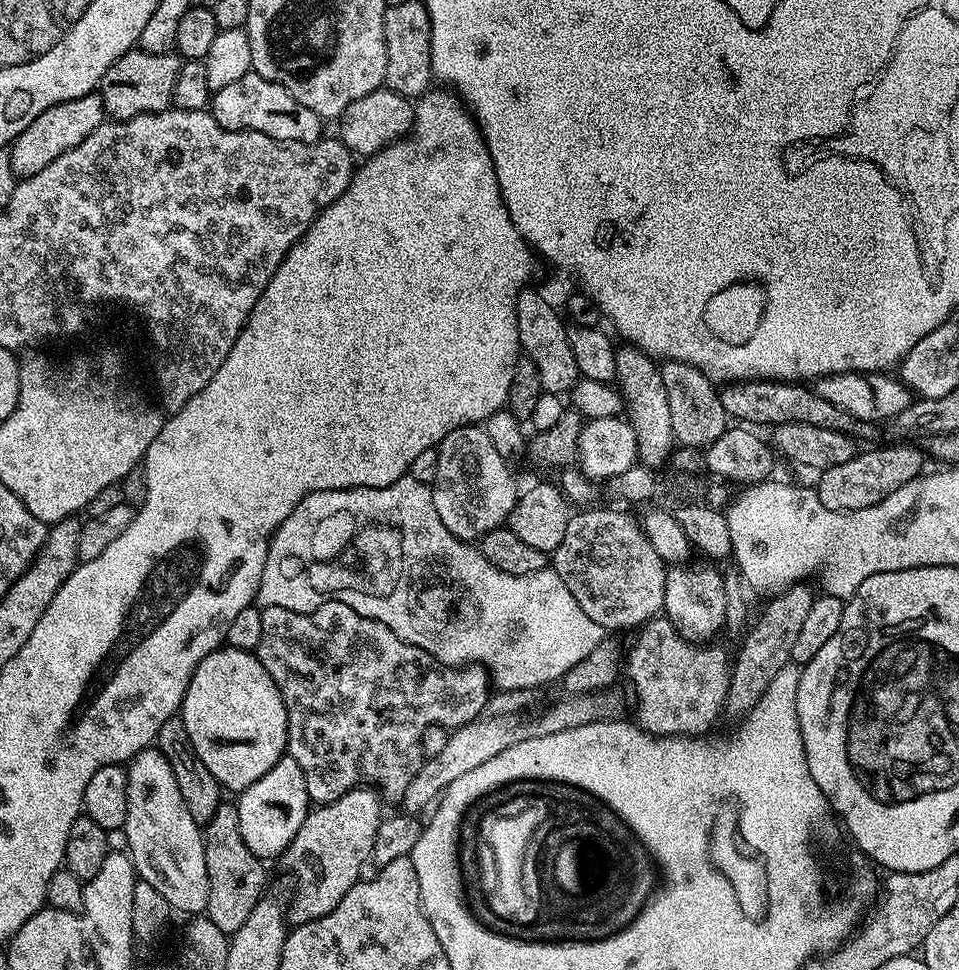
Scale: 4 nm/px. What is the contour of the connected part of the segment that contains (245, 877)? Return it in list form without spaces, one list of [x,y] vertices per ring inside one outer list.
[[[221,802],[218,810],[214,810],[214,818],[210,818],[210,822],[203,825],[202,831],[206,850],[206,874],[208,875],[206,917],[224,933],[231,934],[237,932],[246,923],[246,918],[250,918],[250,910],[254,910],[254,906],[258,906],[261,896],[265,895],[264,868],[266,868],[266,864],[254,854],[250,854],[250,846],[246,846],[246,842],[242,842],[242,830],[238,826],[238,810],[235,803]]]

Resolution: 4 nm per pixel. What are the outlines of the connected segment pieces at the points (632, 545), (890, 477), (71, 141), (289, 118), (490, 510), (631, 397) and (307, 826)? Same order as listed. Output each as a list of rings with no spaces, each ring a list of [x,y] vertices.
[[[592,508],[573,511],[570,523],[566,525],[566,534],[558,542],[555,552],[550,556],[550,567],[556,571],[558,578],[566,582],[566,590],[574,594],[574,602],[593,622],[598,622],[606,630],[612,628],[620,632],[623,628],[635,630],[650,619],[659,617],[664,607],[666,594],[666,567],[663,558],[650,546],[641,521],[616,508]]]
[[[892,444],[889,448],[872,448],[869,452],[857,451],[850,462],[842,462],[839,466],[830,466],[819,473],[814,487],[822,506],[835,512],[857,512],[870,506],[878,506],[894,490],[906,486],[906,482],[916,479],[925,471],[926,456],[912,444]]]
[[[99,91],[50,106],[42,114],[38,114],[38,118],[34,118],[34,122],[30,122],[30,126],[26,126],[26,130],[22,130],[22,134],[18,134],[18,138],[12,141],[10,166],[15,176],[23,178],[30,174],[38,174],[38,170],[50,166],[54,158],[66,154],[66,150],[78,146],[82,138],[94,134],[94,130],[98,130],[98,126],[105,123],[105,120],[104,103]]]
[[[254,71],[213,92],[210,111],[218,126],[235,132],[261,132],[270,138],[307,144],[318,142],[325,135],[325,121],[314,114],[314,110],[302,106],[302,102],[298,102],[290,90],[278,86],[278,82],[270,82]]]
[[[483,427],[459,428],[446,434],[446,438],[442,438],[442,442],[436,448],[436,453],[438,474],[430,487],[434,498],[434,510],[438,510],[438,518],[442,518],[446,530],[450,530],[454,538],[476,542],[486,533],[501,527],[507,521],[510,510],[514,510],[518,487],[516,488],[516,480],[508,469],[509,461],[502,454],[498,454],[498,450],[494,450]]]
[[[627,342],[616,349],[614,358],[615,383],[626,405],[626,419],[636,435],[636,454],[639,463],[647,468],[660,470],[669,463],[674,451],[674,437],[670,426],[670,402],[666,398],[666,386],[662,383],[657,361]]]
[[[375,787],[351,788],[342,798],[329,804],[321,804],[309,811],[306,822],[294,834],[294,842],[284,851],[282,863],[292,871],[296,889],[292,901],[286,904],[286,920],[289,925],[305,924],[322,918],[346,898],[346,894],[362,878],[364,863],[369,863],[374,850],[374,838],[378,838],[378,826],[382,819],[382,797]]]

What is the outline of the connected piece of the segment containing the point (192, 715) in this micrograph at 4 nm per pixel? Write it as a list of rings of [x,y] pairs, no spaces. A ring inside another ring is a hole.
[[[221,646],[206,654],[186,686],[178,715],[190,734],[194,754],[202,758],[221,789],[229,788],[233,794],[258,782],[286,754],[288,719],[282,694],[252,652]]]

